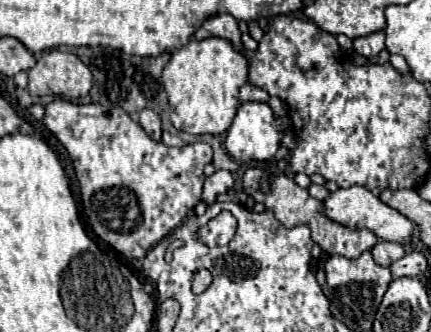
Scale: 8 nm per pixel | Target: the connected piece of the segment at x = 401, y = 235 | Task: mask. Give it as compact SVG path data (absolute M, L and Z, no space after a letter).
M357 185L349 187L349 189L337 189L335 193L331 193L331 197L325 201L323 213L329 219L333 219L333 221L337 221L337 223L341 223L341 225L345 225L349 229L357 229L357 227L361 229L361 227L365 227L365 229L373 231L379 239L393 241L393 243L399 243L399 245L411 243L411 237L413 237L413 231L415 231L415 223L413 221L409 221L405 215L401 215L393 207L385 205L369 189L357 187Z

